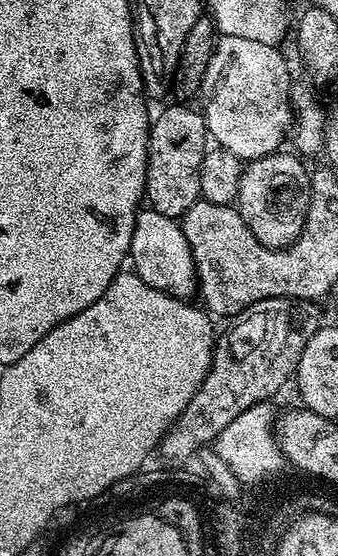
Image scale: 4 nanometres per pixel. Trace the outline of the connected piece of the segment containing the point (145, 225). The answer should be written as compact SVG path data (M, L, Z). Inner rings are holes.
M150 208L140 209L135 217L133 239L128 254L133 272L150 287L174 298L190 299L198 289L196 266L192 250L185 240L180 223ZM192 294L192 296L191 296Z

